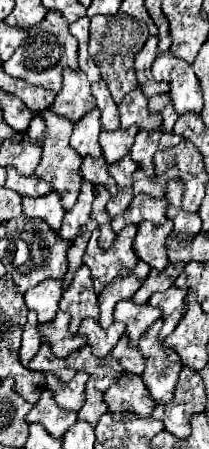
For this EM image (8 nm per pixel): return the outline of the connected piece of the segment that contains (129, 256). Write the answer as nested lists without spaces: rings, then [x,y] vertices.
[[[126,225],[118,233],[112,247],[104,251],[98,245],[100,231],[94,229],[94,233],[90,237],[90,243],[86,247],[84,263],[92,269],[96,293],[100,293],[104,289],[104,285],[108,285],[110,281],[114,281],[114,277],[118,277],[122,269],[134,269],[136,267],[138,257],[136,257],[134,249],[132,249],[136,231],[138,231],[138,225]]]

